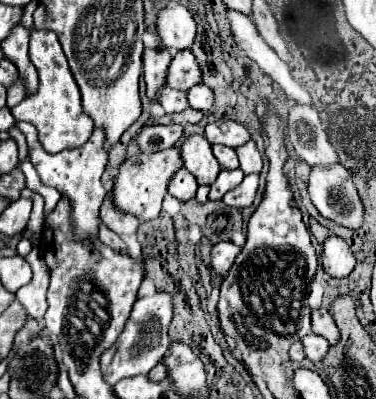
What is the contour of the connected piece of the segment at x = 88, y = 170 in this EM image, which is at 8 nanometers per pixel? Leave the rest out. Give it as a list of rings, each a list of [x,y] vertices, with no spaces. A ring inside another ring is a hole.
[[[19,122],[17,128],[27,136],[27,144],[29,144],[29,158],[33,160],[41,181],[45,185],[57,188],[61,194],[67,194],[73,206],[73,226],[75,226],[75,234],[79,238],[87,238],[87,236],[97,236],[97,226],[99,226],[99,208],[101,202],[105,198],[105,188],[101,184],[101,174],[107,166],[107,148],[105,148],[105,136],[101,128],[95,128],[95,132],[91,134],[91,138],[73,150],[63,150],[59,154],[47,154],[43,150],[43,146],[37,140],[37,130],[27,124],[27,122]]]

